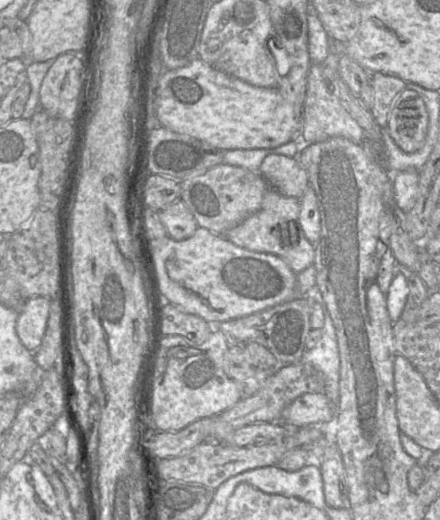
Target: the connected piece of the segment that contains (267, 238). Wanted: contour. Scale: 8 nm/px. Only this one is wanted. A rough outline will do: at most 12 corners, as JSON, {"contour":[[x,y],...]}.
{"contour":[[272,188],[259,211],[224,236],[278,255],[297,273],[315,260],[300,200]]}

